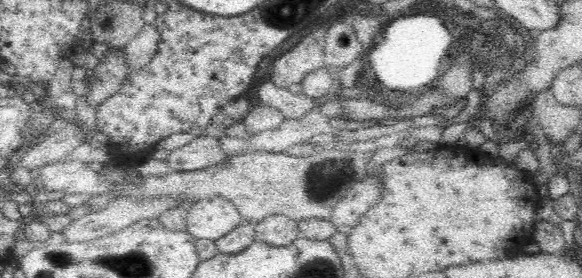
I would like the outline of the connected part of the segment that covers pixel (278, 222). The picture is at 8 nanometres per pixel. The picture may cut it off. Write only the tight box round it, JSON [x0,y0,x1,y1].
[255,215,300,247]

